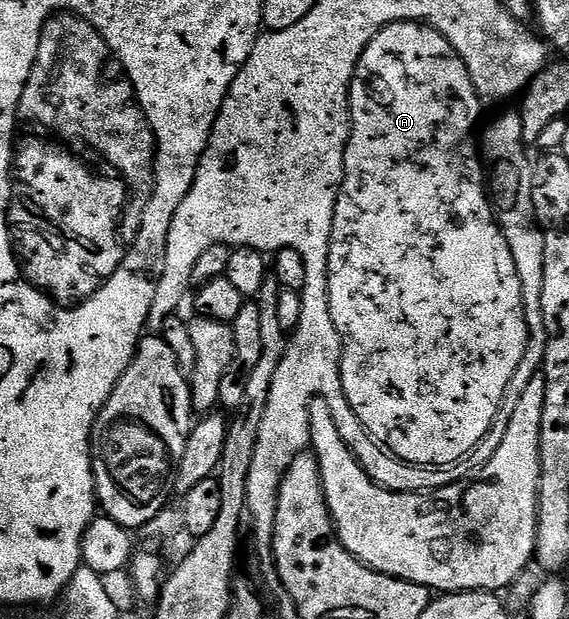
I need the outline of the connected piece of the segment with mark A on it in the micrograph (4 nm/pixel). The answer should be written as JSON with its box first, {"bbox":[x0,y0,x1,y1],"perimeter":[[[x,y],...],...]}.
{"bbox":[328,23,528,469],"perimeter":[[[389,23],[382,30],[377,31],[372,41],[364,49],[364,53],[358,59],[354,67],[354,76],[350,82],[350,140],[346,142],[346,156],[344,157],[344,173],[342,174],[342,190],[338,192],[334,220],[332,221],[332,237],[328,249],[328,301],[332,321],[342,338],[342,384],[344,393],[348,397],[348,405],[352,405],[352,413],[360,417],[364,429],[373,437],[376,442],[381,443],[395,459],[401,459],[404,463],[423,469],[442,469],[438,467],[450,467],[453,463],[461,461],[465,455],[473,456],[478,448],[482,446],[482,440],[492,429],[496,421],[496,413],[504,401],[504,393],[508,389],[508,381],[512,381],[512,373],[520,366],[520,360],[524,358],[526,346],[528,345],[528,325],[524,313],[524,301],[520,289],[520,277],[516,273],[516,261],[512,261],[512,253],[508,249],[508,241],[502,236],[502,229],[498,220],[494,218],[494,209],[491,200],[488,198],[488,179],[482,176],[484,171],[484,159],[480,154],[480,139],[474,136],[474,130],[478,127],[478,114],[484,107],[483,100],[479,99],[478,91],[472,85],[472,77],[464,65],[464,61],[454,52],[452,45],[438,31],[421,23]]]}

